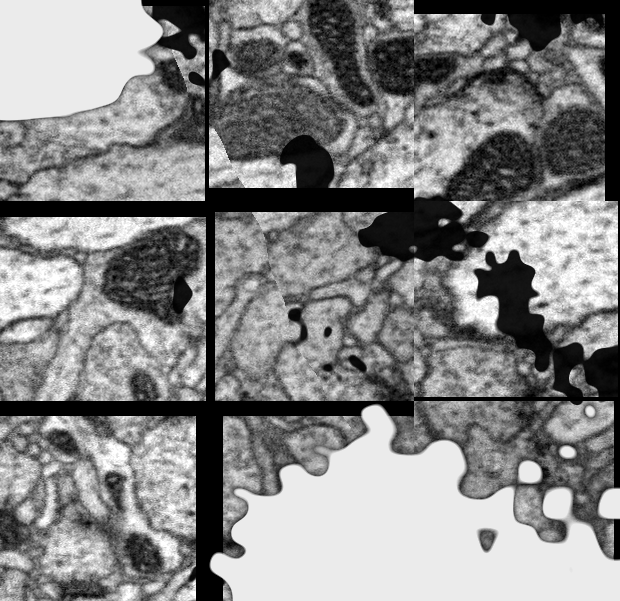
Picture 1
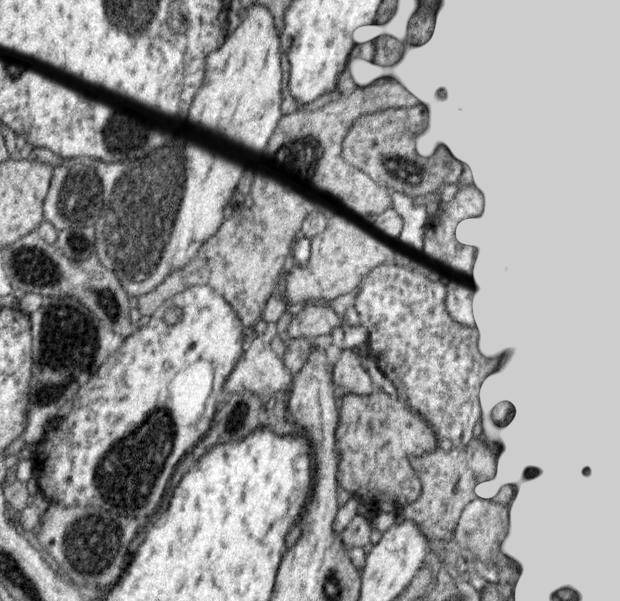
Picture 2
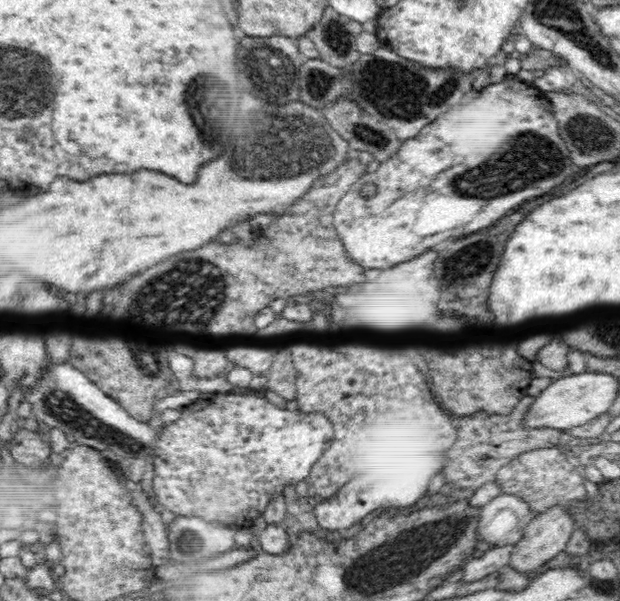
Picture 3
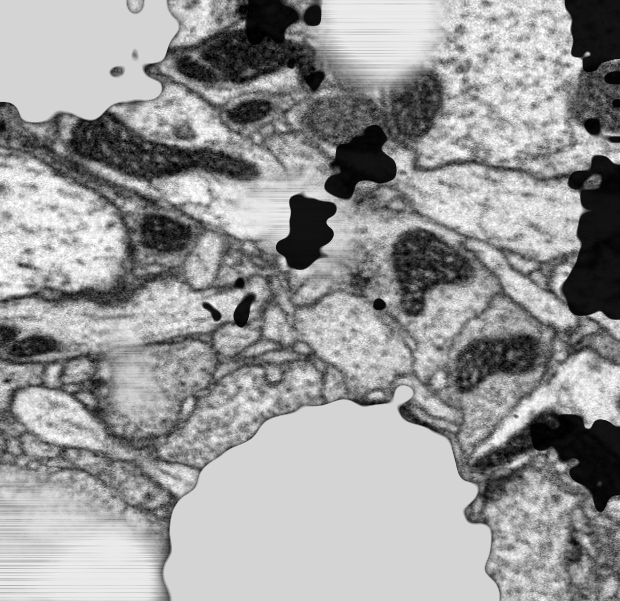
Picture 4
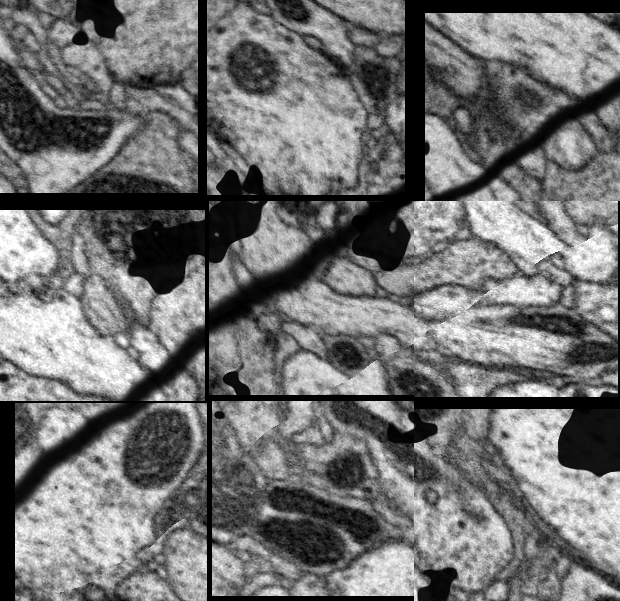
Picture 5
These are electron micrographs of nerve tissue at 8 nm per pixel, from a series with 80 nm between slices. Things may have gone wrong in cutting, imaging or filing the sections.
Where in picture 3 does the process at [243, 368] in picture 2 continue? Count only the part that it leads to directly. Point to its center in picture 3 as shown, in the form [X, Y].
[412, 283]

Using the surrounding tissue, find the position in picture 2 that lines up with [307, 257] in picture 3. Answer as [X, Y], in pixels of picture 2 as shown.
[245, 264]

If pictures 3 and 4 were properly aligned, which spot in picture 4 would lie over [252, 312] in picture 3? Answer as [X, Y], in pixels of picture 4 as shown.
[371, 280]

